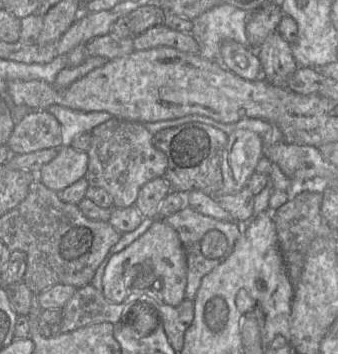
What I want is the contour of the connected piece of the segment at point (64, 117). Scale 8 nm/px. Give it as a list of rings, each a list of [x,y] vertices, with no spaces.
[[[52,105],[47,111],[51,113],[61,125],[62,146],[71,146],[72,141],[78,135],[91,133],[95,127],[113,118],[112,114],[105,111],[83,112],[60,105]]]

